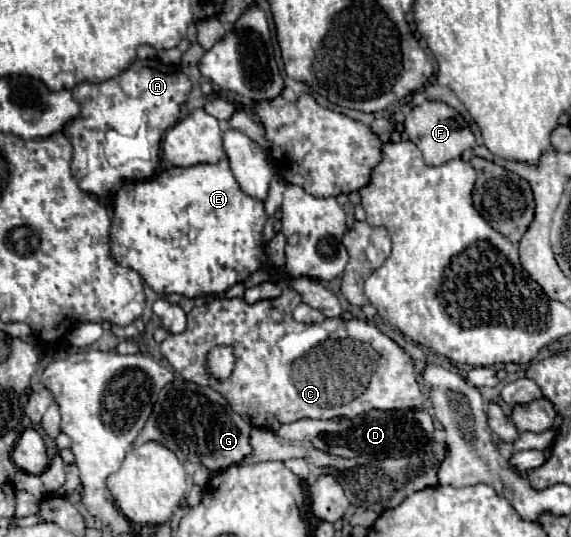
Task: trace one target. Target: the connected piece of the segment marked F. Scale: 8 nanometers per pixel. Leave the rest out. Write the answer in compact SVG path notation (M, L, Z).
M425 100L419 106L413 106L405 116L405 136L417 144L429 166L441 166L453 158L459 158L467 148L475 146L475 134L471 132L471 126L461 122L457 112L445 102Z

